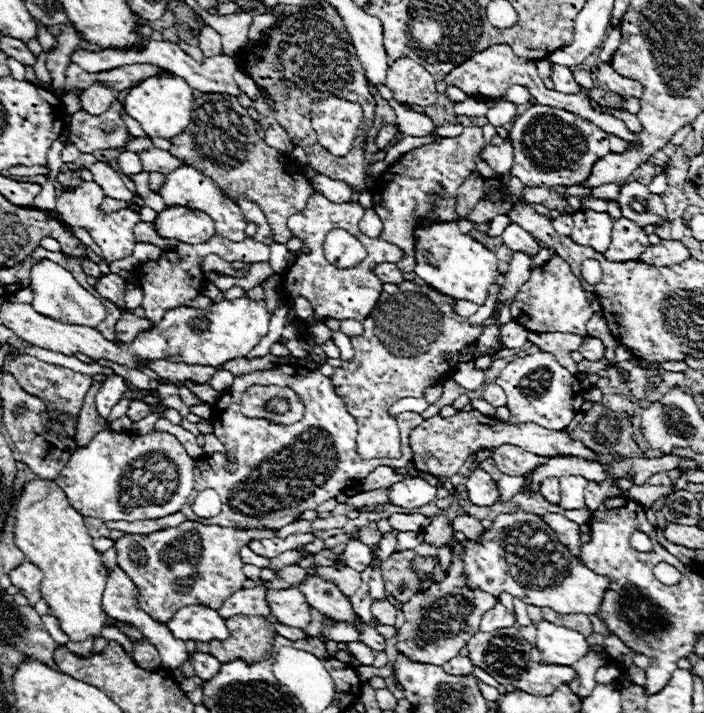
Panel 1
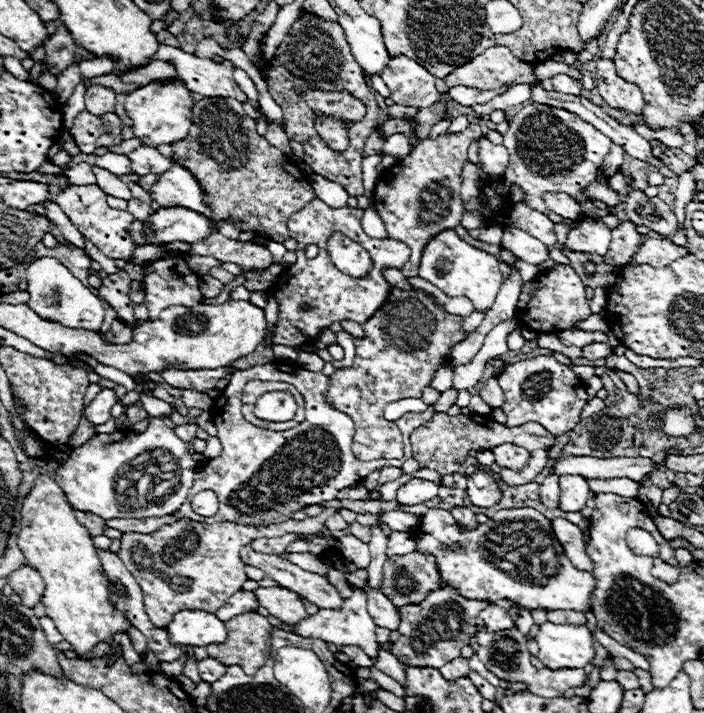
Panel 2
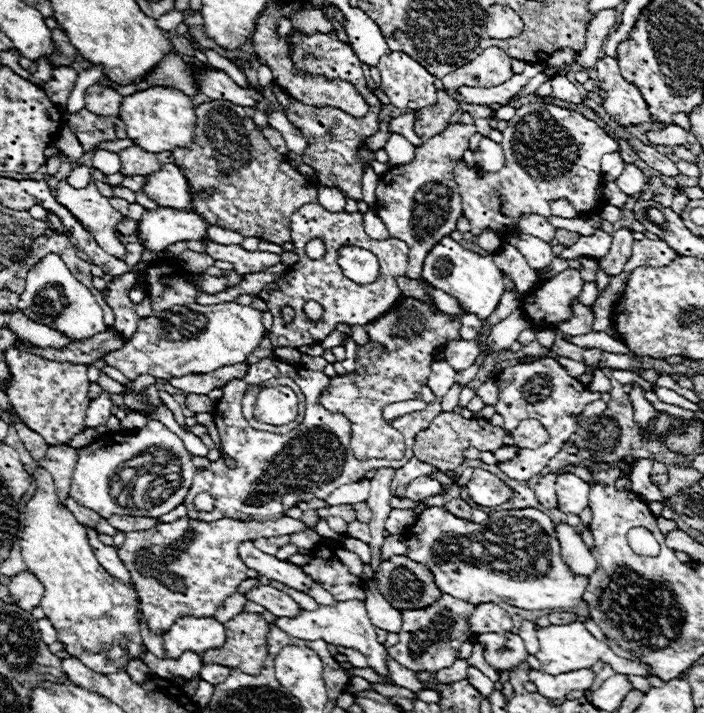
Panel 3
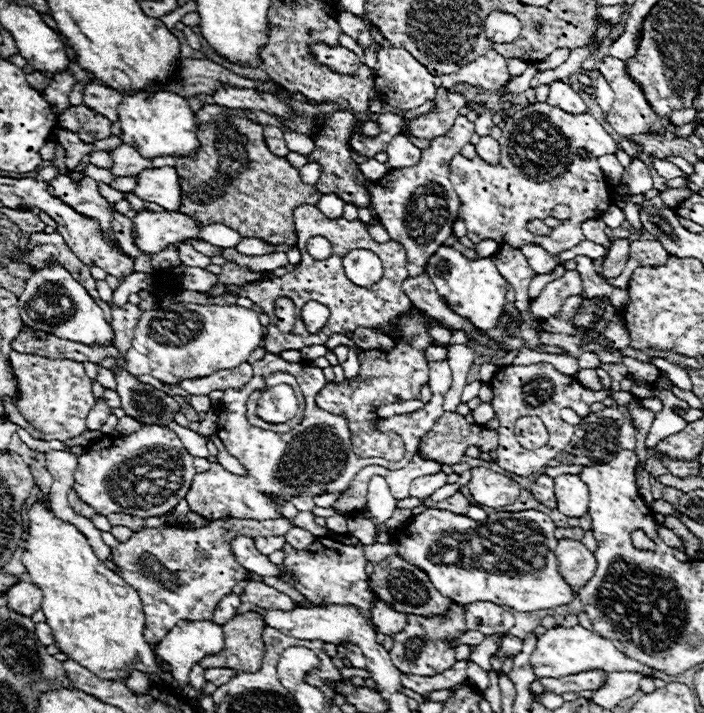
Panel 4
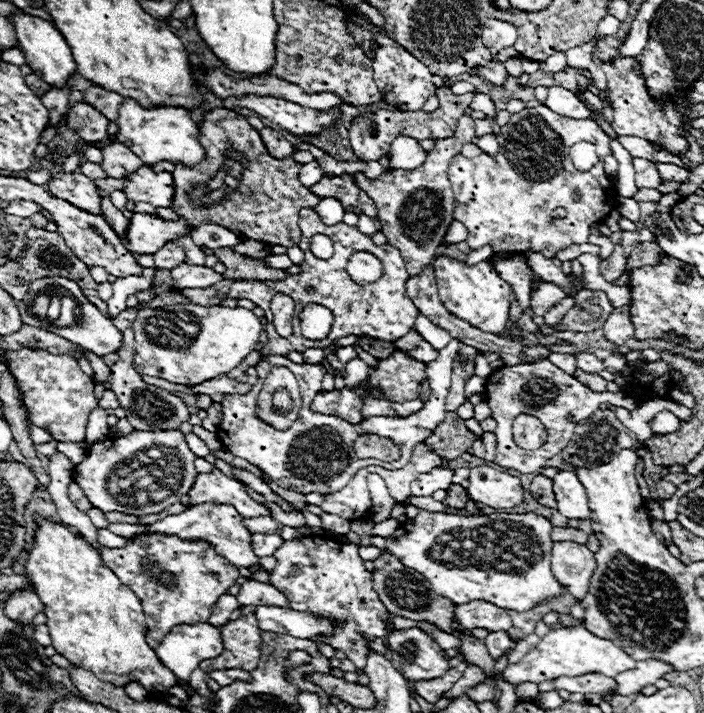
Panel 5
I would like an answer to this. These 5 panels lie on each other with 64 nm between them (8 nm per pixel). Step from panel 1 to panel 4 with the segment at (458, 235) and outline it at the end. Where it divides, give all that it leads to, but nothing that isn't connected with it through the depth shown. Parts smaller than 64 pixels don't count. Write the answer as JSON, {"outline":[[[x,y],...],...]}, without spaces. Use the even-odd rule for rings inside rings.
{"outline":[[[442,246],[432,260],[428,260],[426,274],[436,284],[438,294],[446,300],[448,308],[456,312],[462,318],[468,318],[476,328],[490,330],[498,328],[502,324],[502,318],[506,314],[506,292],[508,282],[500,276],[494,262],[490,258],[482,260],[468,260],[458,250],[450,246]]]}

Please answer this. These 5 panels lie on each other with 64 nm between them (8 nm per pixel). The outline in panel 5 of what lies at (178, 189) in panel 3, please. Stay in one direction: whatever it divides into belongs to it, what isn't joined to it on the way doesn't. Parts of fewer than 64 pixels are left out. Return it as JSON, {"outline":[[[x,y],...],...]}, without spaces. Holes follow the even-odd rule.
{"outline":[[[142,166],[124,178],[122,192],[128,200],[148,202],[156,208],[168,208],[174,196],[174,180],[168,172],[156,174],[152,168]]]}

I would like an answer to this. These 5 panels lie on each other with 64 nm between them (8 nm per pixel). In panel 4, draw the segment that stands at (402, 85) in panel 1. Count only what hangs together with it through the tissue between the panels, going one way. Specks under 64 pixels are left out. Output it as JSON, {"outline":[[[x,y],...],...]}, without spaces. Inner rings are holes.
{"outline":[[[386,46],[378,52],[378,62],[376,62],[376,68],[374,68],[374,82],[378,84],[378,88],[382,92],[382,100],[386,104],[398,108],[398,110],[412,110],[412,108],[422,106],[428,100],[434,100],[436,86],[432,84],[432,78],[434,76],[428,72],[428,68],[424,68],[404,48]]]}

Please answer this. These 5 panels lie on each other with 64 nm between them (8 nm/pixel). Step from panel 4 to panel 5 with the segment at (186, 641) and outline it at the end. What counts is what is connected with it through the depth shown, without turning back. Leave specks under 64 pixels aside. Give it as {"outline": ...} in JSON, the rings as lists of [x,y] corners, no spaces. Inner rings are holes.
{"outline":[[[180,624],[164,636],[162,644],[156,646],[160,662],[172,670],[180,680],[188,682],[192,670],[202,660],[216,658],[224,650],[220,628],[212,624]]]}

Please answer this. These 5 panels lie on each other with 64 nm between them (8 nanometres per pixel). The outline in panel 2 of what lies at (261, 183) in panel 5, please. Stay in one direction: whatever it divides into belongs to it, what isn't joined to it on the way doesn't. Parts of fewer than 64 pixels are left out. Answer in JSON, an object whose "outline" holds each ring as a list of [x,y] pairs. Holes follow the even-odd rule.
{"outline":[[[204,98],[200,102],[196,102],[194,104],[194,124],[200,128],[200,132],[188,132],[188,136],[182,142],[172,144],[172,154],[174,154],[174,162],[188,168],[192,172],[192,176],[204,188],[206,202],[212,208],[212,216],[210,216],[212,224],[230,218],[234,222],[242,222],[242,232],[252,230],[252,232],[264,234],[266,238],[270,238],[274,242],[286,242],[290,238],[286,220],[294,212],[304,208],[304,204],[308,204],[310,200],[316,198],[310,182],[306,178],[300,178],[298,172],[294,176],[286,172],[284,166],[288,164],[288,158],[278,148],[270,146],[268,140],[256,132],[256,122],[250,116],[246,116],[246,112],[238,100]]]}

